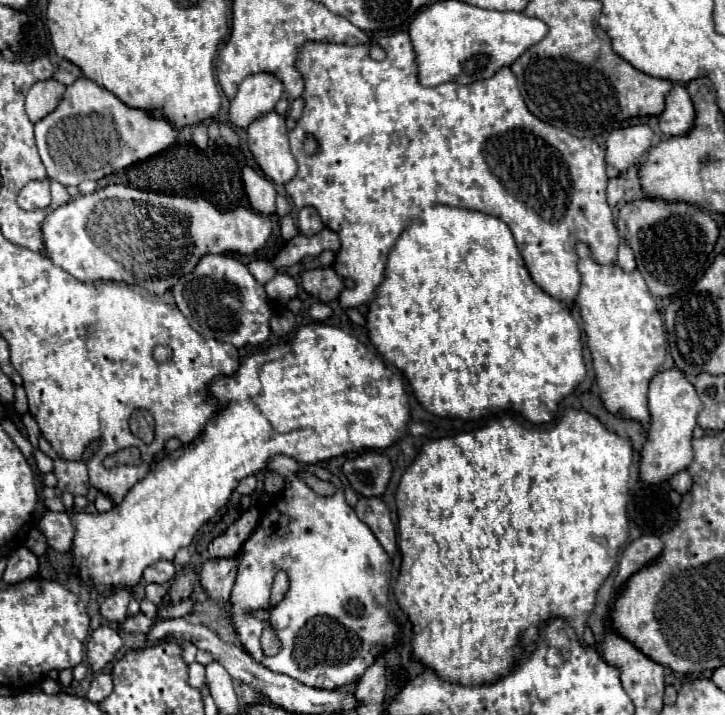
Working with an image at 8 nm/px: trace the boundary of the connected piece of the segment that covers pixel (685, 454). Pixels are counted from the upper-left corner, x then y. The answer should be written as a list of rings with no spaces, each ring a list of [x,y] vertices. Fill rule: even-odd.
[[[676,368],[660,370],[648,390],[648,410],[650,410],[650,432],[640,456],[640,476],[646,484],[662,484],[670,480],[676,472],[686,470],[692,464],[692,430],[696,426],[696,416],[702,410],[702,402],[692,386],[692,382]]]

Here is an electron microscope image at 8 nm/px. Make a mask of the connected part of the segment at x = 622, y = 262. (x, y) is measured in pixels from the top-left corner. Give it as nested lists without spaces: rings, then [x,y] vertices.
[[[620,244],[620,248],[618,248],[618,266],[622,266],[624,270],[634,270],[636,268],[634,252],[630,252],[628,244]]]

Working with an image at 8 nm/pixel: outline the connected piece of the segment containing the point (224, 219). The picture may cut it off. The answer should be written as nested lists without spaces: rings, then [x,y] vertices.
[[[112,184],[98,188],[94,194],[82,194],[76,200],[52,210],[42,222],[42,238],[46,256],[80,282],[96,280],[118,280],[126,284],[144,286],[148,292],[164,294],[176,280],[194,270],[196,262],[204,254],[254,254],[262,248],[270,236],[270,218],[256,214],[254,210],[236,208],[220,212],[202,198],[186,196],[164,196],[156,192],[144,192],[124,184]]]

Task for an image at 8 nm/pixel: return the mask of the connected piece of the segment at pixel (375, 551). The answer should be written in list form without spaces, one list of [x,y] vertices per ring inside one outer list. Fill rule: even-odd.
[[[274,456],[268,462],[268,470],[280,474],[286,478],[288,488],[278,494],[272,504],[264,506],[260,512],[258,526],[254,534],[244,542],[238,560],[238,578],[230,596],[232,602],[232,622],[240,636],[240,642],[248,650],[248,654],[264,664],[266,668],[286,674],[306,686],[322,688],[322,690],[334,690],[352,682],[358,682],[366,668],[378,660],[378,656],[394,650],[398,646],[398,622],[392,620],[392,616],[386,612],[388,602],[388,584],[390,584],[390,568],[392,562],[372,530],[358,520],[354,510],[344,500],[344,486],[342,482],[332,476],[326,468],[314,466],[314,464],[300,464],[288,456]],[[298,472],[310,472],[320,480],[332,482],[336,486],[336,492],[332,496],[320,496],[316,494],[300,476]],[[278,572],[288,574],[288,592],[284,594],[284,600],[270,610],[270,624],[282,642],[282,648],[276,656],[264,656],[260,646],[260,634],[264,628],[264,622],[254,616],[254,610],[266,610],[272,580]]]

